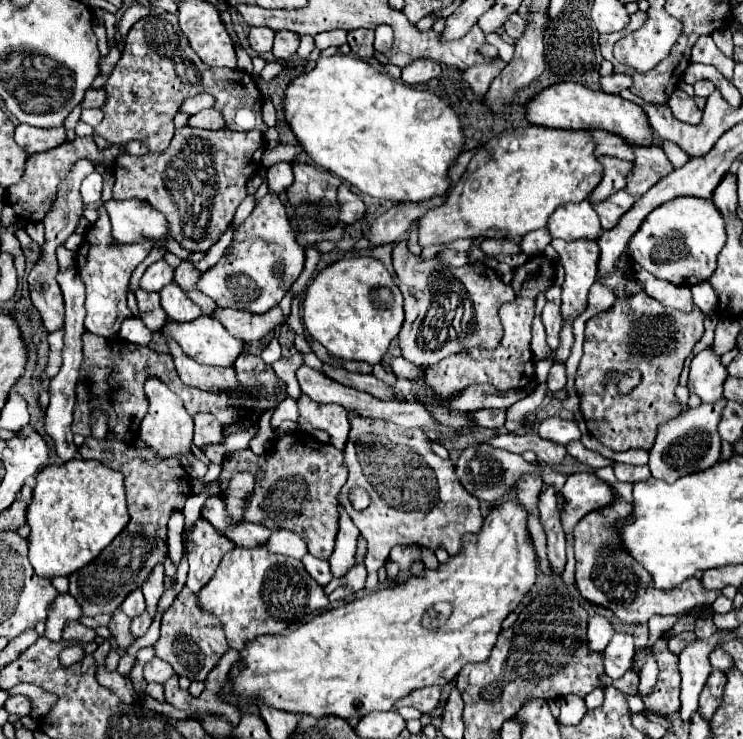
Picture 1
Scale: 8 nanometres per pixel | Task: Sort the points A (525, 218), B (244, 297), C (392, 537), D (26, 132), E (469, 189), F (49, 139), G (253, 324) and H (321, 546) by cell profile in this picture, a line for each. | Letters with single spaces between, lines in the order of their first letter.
A E
B
C
D F
G
H

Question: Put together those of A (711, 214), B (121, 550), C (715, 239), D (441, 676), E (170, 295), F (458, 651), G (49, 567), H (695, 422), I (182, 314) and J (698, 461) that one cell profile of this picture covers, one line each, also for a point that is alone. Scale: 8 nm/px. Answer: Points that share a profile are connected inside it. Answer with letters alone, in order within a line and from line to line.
A C
B
D F
E I
G
H J

